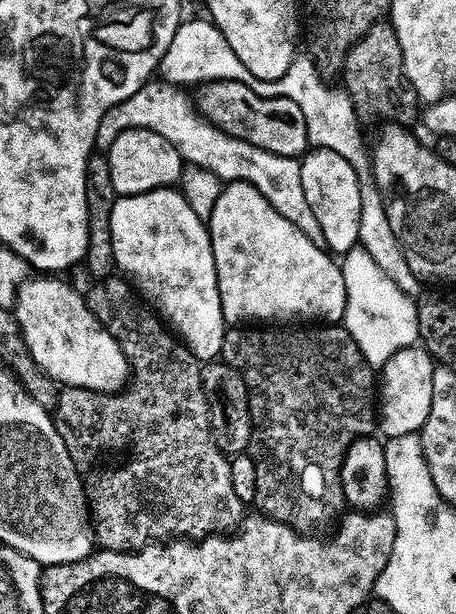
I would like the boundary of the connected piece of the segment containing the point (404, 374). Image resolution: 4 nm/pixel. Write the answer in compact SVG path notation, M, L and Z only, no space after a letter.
M412 346L395 353L381 367L377 428L384 439L418 433L425 426L427 416L430 415L431 400L434 398L435 366L435 360L427 349Z

